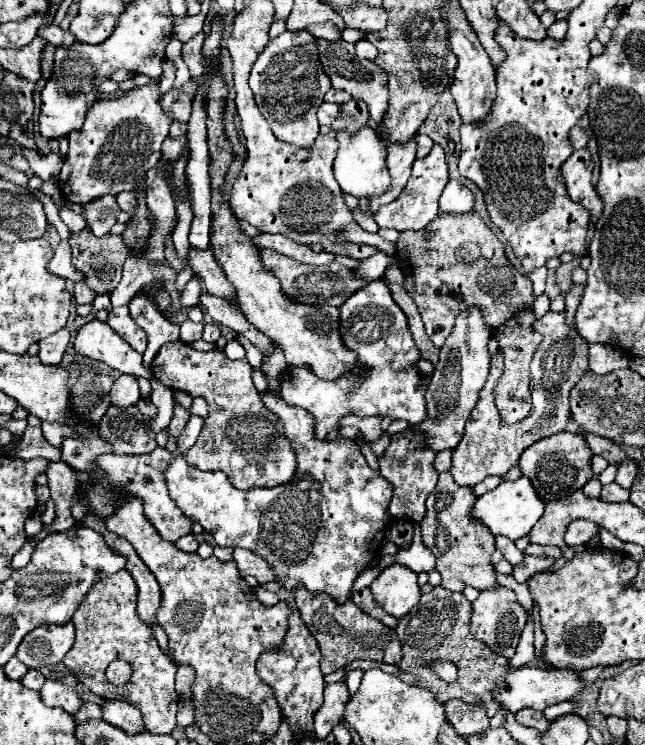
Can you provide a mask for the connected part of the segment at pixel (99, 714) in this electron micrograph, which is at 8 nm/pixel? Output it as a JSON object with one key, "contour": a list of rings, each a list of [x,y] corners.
{"contour":[[[85,703],[79,713],[75,715],[75,721],[77,723],[83,723],[83,721],[89,721],[89,719],[103,719],[103,709],[95,703]]]}

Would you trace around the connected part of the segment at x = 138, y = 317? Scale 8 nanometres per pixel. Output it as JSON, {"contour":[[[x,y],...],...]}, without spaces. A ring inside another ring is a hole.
{"contour":[[[139,291],[139,295],[135,295],[135,301],[129,303],[129,311],[137,327],[141,327],[147,333],[149,345],[163,347],[173,339],[175,327],[167,319],[163,319],[161,311],[153,305],[147,291]]]}

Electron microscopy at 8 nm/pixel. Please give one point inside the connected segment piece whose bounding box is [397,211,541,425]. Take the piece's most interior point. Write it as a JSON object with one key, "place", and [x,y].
{"place":[456,261]}

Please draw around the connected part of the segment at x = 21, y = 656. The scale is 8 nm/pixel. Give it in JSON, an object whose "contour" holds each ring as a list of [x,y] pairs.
{"contour":[[[41,625],[27,633],[17,649],[17,659],[29,669],[41,669],[63,661],[67,651],[73,647],[75,629],[67,625]]]}

